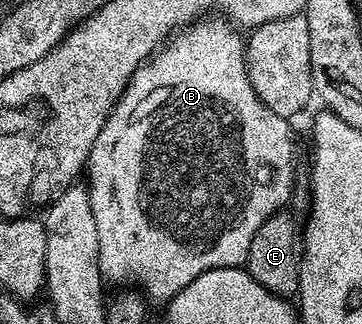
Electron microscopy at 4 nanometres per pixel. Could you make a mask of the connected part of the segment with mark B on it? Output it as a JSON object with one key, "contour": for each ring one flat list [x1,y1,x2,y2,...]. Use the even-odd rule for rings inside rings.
{"contour":[[199,18,193,24,181,29,177,34,170,37,168,43,161,50,154,53,149,61,139,68,138,73,130,80,130,85,127,86,126,91,118,99,118,103,114,105,110,116,104,122,104,126,100,130,100,134,96,138,96,142,90,151,90,158,88,161,88,176,90,172,90,184,88,183,88,191,90,193,90,205,92,212,97,222,98,230,98,268,102,271,103,277,107,281,110,280,139,280,140,283,146,287,145,295,151,301,162,300,161,302,169,302,176,293,184,290,184,286,188,286,196,278,200,278,200,274,204,274,213,268,236,268,245,261,248,250,252,246,252,238,256,234,256,230,260,230,260,226,264,226,264,222,272,213,279,211,283,207,282,204,290,196,290,191,294,188,294,132,290,129,291,121,287,117,276,114,272,110,268,110,268,106,264,106,264,102,260,100,256,94,256,90,252,86,252,82,246,73,246,43,243,33,229,19,226,18]]}

